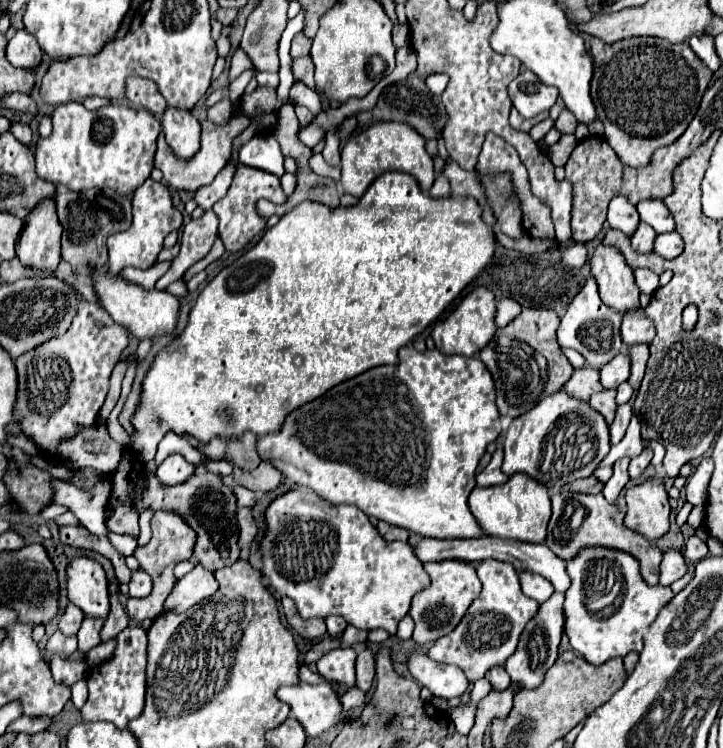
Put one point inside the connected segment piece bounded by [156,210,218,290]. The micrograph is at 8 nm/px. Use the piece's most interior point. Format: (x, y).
(199, 235)

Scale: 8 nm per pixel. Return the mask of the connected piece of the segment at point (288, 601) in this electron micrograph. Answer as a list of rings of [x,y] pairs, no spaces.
[[[282,598],[282,608],[284,608],[284,616],[288,620],[288,624],[292,626],[292,630],[296,634],[300,634],[302,638],[308,638],[308,640],[314,640],[314,638],[322,638],[326,634],[326,624],[322,618],[310,618],[310,620],[304,620],[298,616],[298,610],[294,606],[294,600],[292,598]]]

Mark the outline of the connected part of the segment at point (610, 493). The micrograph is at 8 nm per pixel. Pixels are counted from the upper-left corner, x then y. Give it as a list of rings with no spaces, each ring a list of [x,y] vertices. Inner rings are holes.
[[[630,458],[618,460],[618,462],[612,466],[612,468],[614,468],[612,478],[610,478],[610,480],[604,484],[604,488],[602,488],[602,494],[604,494],[604,498],[606,498],[610,504],[616,502],[620,490],[622,490],[622,488],[626,486],[626,482],[628,482],[628,462],[630,462]]]

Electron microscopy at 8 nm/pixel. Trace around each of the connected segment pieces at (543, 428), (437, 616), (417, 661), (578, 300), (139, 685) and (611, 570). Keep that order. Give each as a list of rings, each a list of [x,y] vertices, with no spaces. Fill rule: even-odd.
[[[558,390],[540,400],[530,412],[518,416],[518,420],[510,424],[504,436],[502,470],[508,476],[524,472],[548,488],[558,488],[576,480],[576,474],[580,478],[592,476],[608,452],[610,434],[604,416],[596,412],[588,402],[572,398],[564,390]]]
[[[460,560],[426,562],[424,570],[430,576],[430,586],[412,598],[412,606],[408,612],[416,624],[414,636],[412,636],[412,640],[416,644],[434,642],[434,640],[446,636],[448,632],[452,632],[456,628],[456,624],[462,620],[462,616],[468,610],[474,596],[478,596],[478,592],[482,588],[480,580],[476,576],[476,568],[468,562],[460,562]]]
[[[418,652],[408,654],[408,670],[418,684],[426,686],[434,696],[440,698],[462,696],[470,684],[458,666],[438,664],[426,654]]]
[[[588,276],[582,290],[574,296],[566,314],[560,318],[558,344],[578,350],[586,358],[588,364],[594,364],[594,368],[602,368],[610,358],[614,358],[618,352],[622,352],[620,322],[622,322],[622,314],[618,310],[608,308],[600,300],[596,280],[592,276]]]
[[[128,626],[118,638],[114,656],[86,674],[88,682],[88,700],[82,708],[82,718],[87,722],[106,721],[116,724],[118,728],[126,728],[130,720],[142,714],[144,698],[146,698],[146,654],[148,638],[142,626]],[[116,672],[116,676],[114,676]]]
[[[586,548],[574,560],[566,562],[572,580],[566,590],[564,614],[570,646],[588,664],[600,666],[614,656],[642,652],[642,640],[664,604],[674,596],[670,588],[648,586],[640,576],[640,564],[626,552]]]

